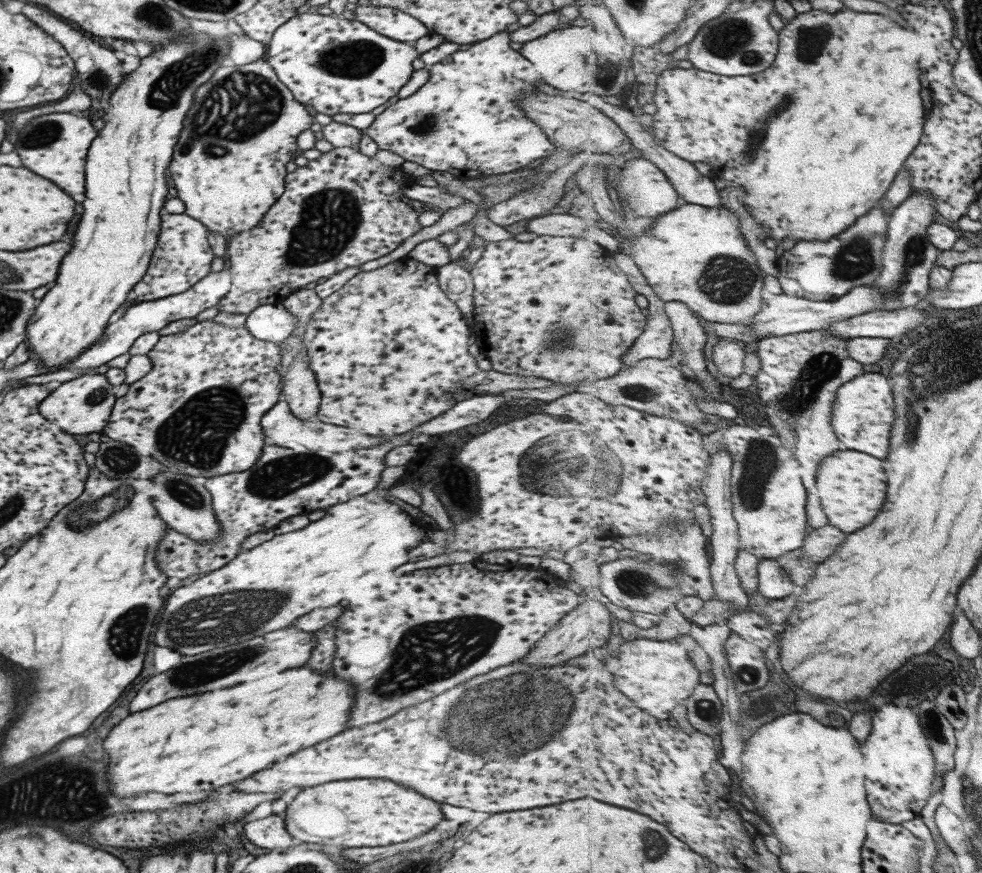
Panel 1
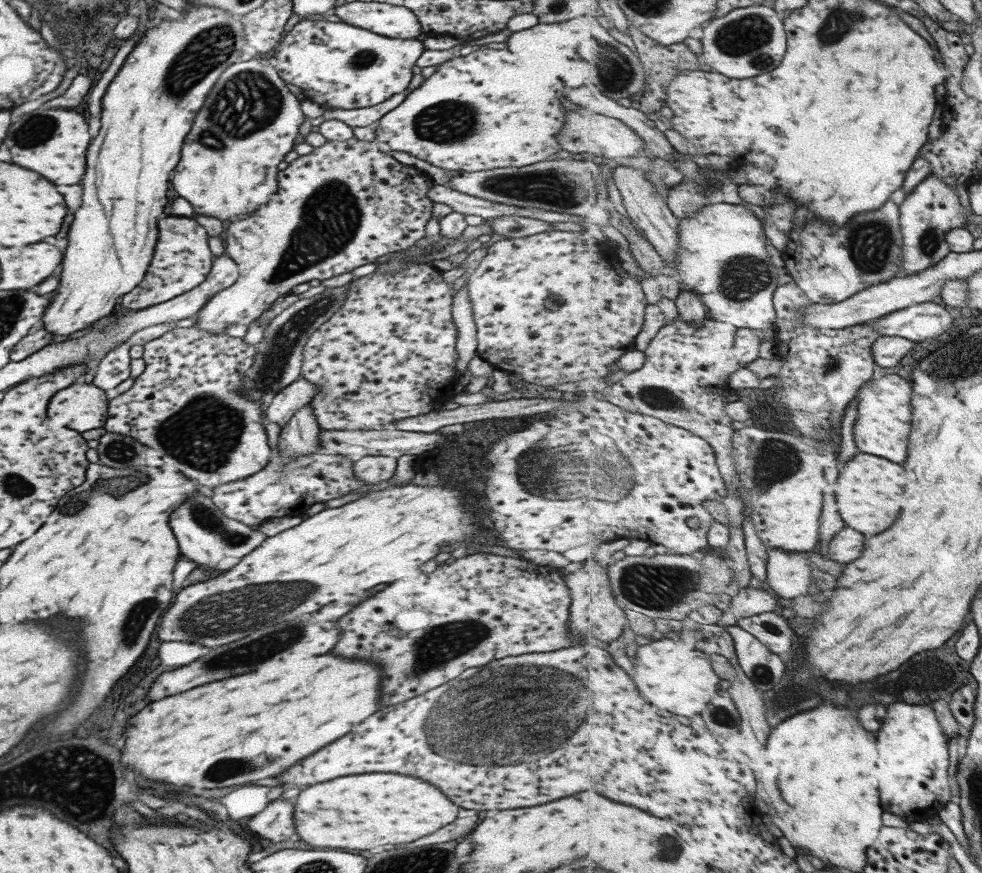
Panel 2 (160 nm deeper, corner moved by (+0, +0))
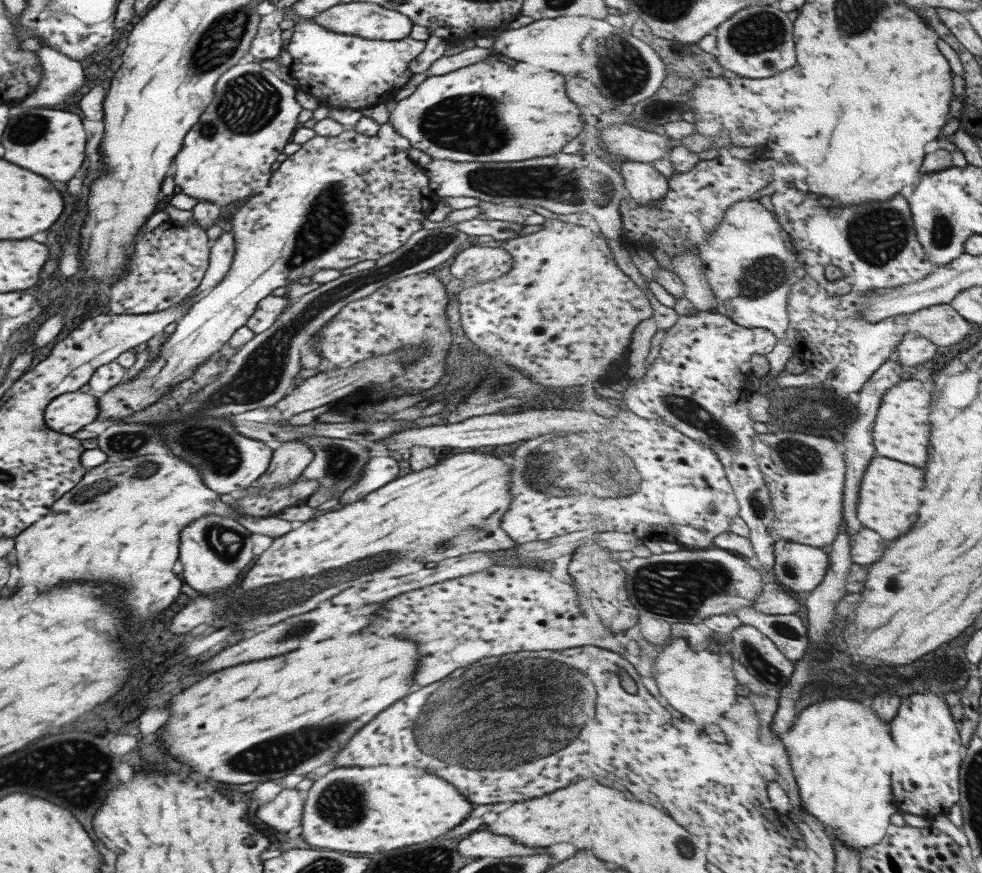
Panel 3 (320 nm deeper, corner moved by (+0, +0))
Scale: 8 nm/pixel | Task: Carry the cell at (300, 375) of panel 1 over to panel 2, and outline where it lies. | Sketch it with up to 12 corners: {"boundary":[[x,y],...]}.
{"boundary":[[310,403],[280,429],[276,447],[295,458],[320,452]]}

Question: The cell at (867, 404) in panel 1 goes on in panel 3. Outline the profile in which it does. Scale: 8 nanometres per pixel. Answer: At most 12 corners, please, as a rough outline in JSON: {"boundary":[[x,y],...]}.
{"boundary":[[902,380],[874,426],[879,456],[929,462],[931,382]]}

